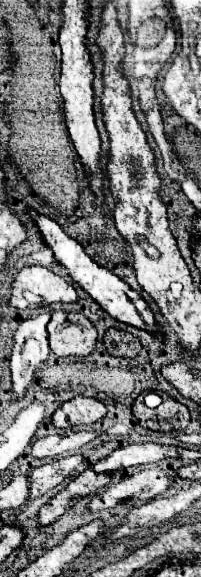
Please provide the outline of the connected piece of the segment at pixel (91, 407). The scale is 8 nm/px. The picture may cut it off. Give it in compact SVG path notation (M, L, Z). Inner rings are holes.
M76 396L64 402L52 416L52 424L56 428L68 428L76 424L94 424L96 420L106 416L106 406L96 398Z

